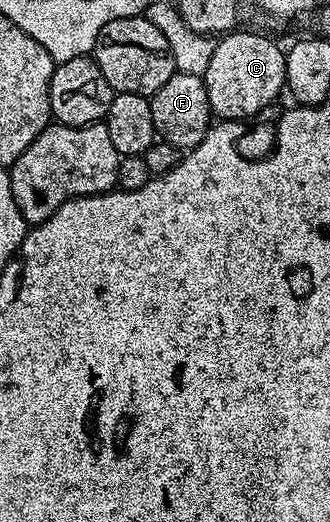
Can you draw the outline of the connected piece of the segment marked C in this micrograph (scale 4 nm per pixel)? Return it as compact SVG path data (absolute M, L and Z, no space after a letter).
M240 28L235 32L229 32L215 43L213 56L207 65L203 76L206 84L206 96L210 100L210 108L213 115L220 120L245 120L244 118L256 118L262 112L262 108L273 105L277 101L280 90L286 86L286 57L283 49L279 50L264 34L251 34L248 28Z

